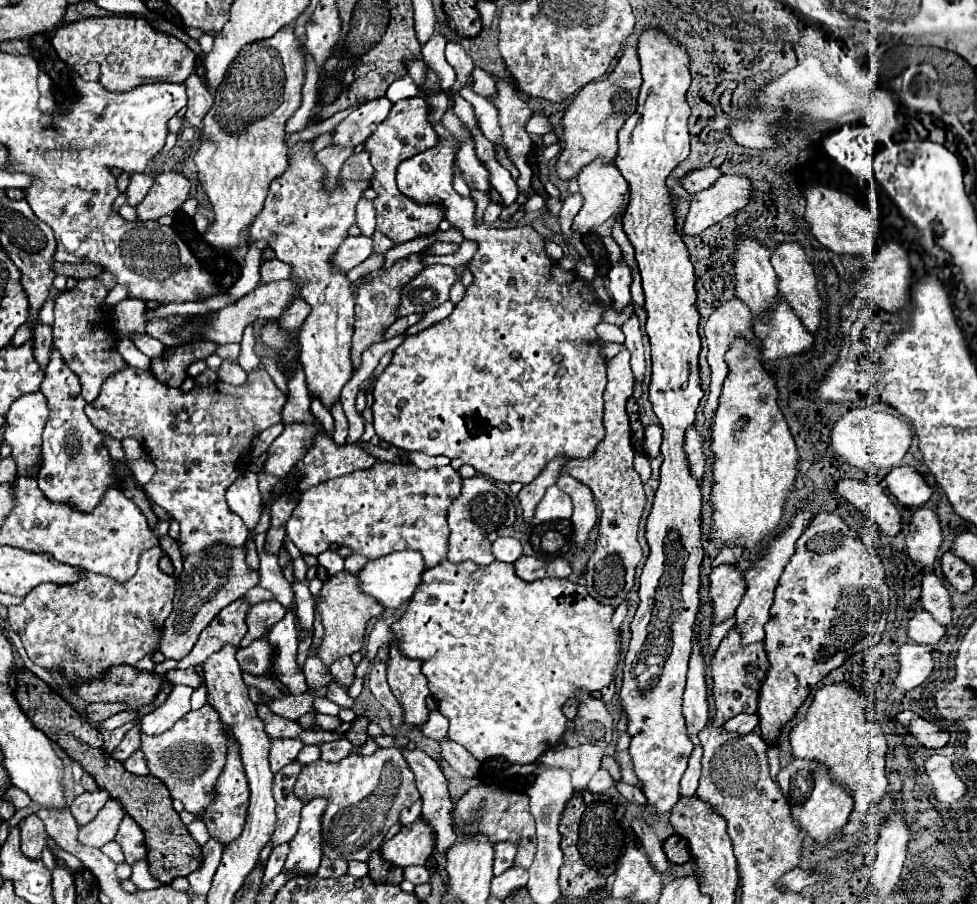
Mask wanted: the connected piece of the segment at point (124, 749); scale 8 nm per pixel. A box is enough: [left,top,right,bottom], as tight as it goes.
[113,723,141,761]

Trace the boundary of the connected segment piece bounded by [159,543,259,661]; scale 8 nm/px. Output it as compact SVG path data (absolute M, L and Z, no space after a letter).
M215 543L201 553L183 555L183 571L177 579L177 591L173 599L173 611L165 621L159 651L167 659L183 659L191 653L201 631L219 615L223 607L241 599L251 587L259 583L259 573L249 569L245 563L247 551L243 547L231 547L225 543Z

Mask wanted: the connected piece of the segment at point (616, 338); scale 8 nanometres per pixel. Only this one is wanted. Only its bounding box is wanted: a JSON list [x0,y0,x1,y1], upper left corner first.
[597,323,625,345]

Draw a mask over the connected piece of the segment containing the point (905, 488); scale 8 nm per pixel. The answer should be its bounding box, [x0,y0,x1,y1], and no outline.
[885,465,933,507]

